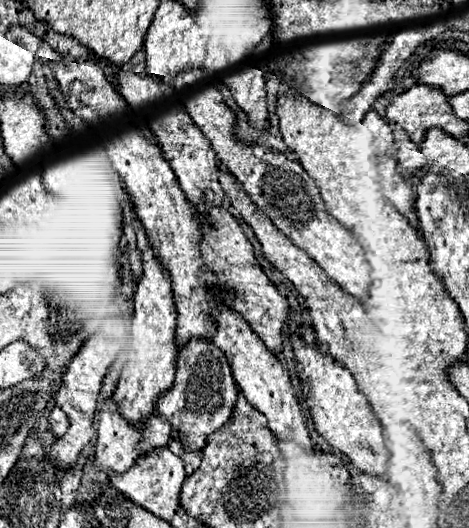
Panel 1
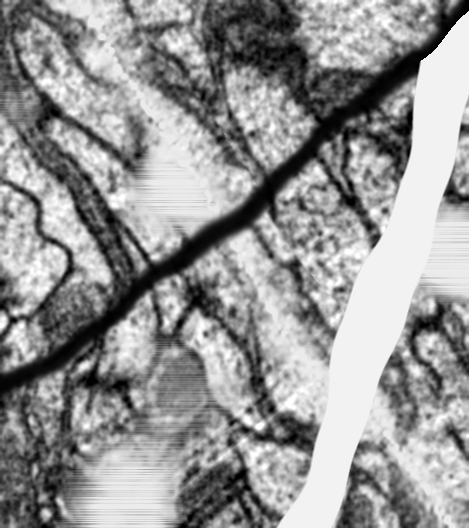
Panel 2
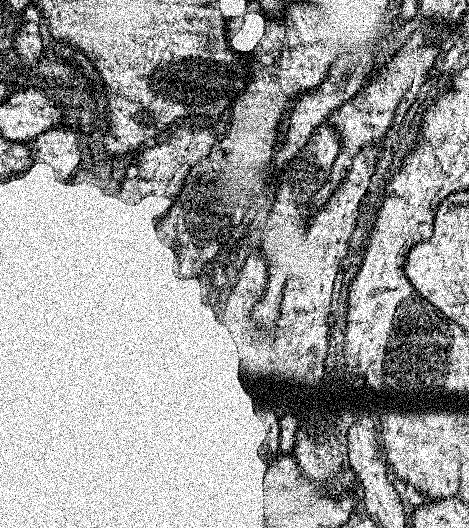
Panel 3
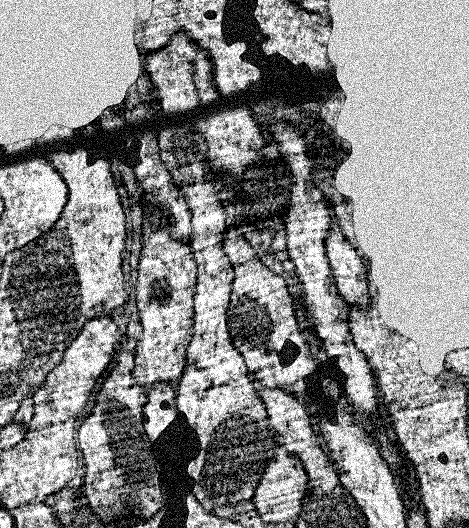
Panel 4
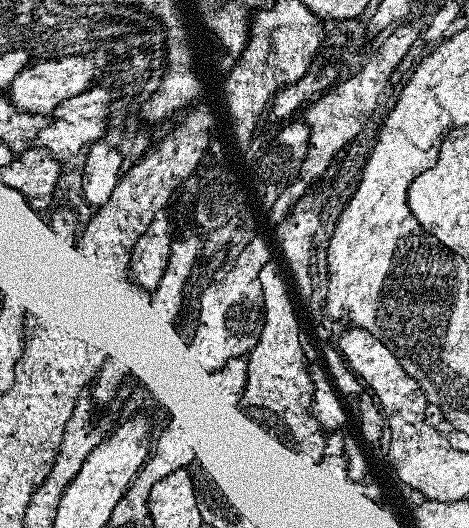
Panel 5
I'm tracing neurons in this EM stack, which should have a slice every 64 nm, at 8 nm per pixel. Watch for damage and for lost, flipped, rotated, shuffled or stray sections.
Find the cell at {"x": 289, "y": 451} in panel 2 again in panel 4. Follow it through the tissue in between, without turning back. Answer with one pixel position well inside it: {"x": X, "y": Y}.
{"x": 278, "y": 500}

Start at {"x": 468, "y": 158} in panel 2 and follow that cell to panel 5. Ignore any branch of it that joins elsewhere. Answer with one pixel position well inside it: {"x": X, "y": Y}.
{"x": 33, "y": 174}

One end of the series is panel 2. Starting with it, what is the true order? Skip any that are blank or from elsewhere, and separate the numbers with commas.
2, 1, 3, 5, 4

